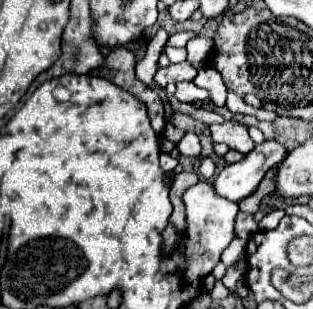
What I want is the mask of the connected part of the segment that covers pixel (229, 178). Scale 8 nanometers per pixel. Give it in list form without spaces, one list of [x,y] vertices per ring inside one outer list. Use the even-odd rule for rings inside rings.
[[[278,141],[256,145],[242,161],[226,165],[214,179],[216,195],[228,201],[242,201],[252,195],[268,169],[286,159],[286,149]]]

